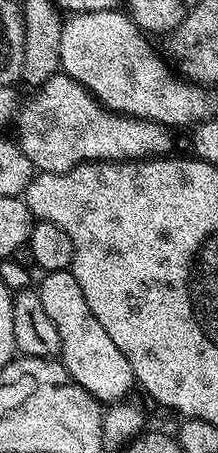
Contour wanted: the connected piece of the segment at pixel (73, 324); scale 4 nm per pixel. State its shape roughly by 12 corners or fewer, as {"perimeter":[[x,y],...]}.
{"perimeter":[[70,270],[37,282],[69,376],[113,404],[136,385],[129,360]]}

